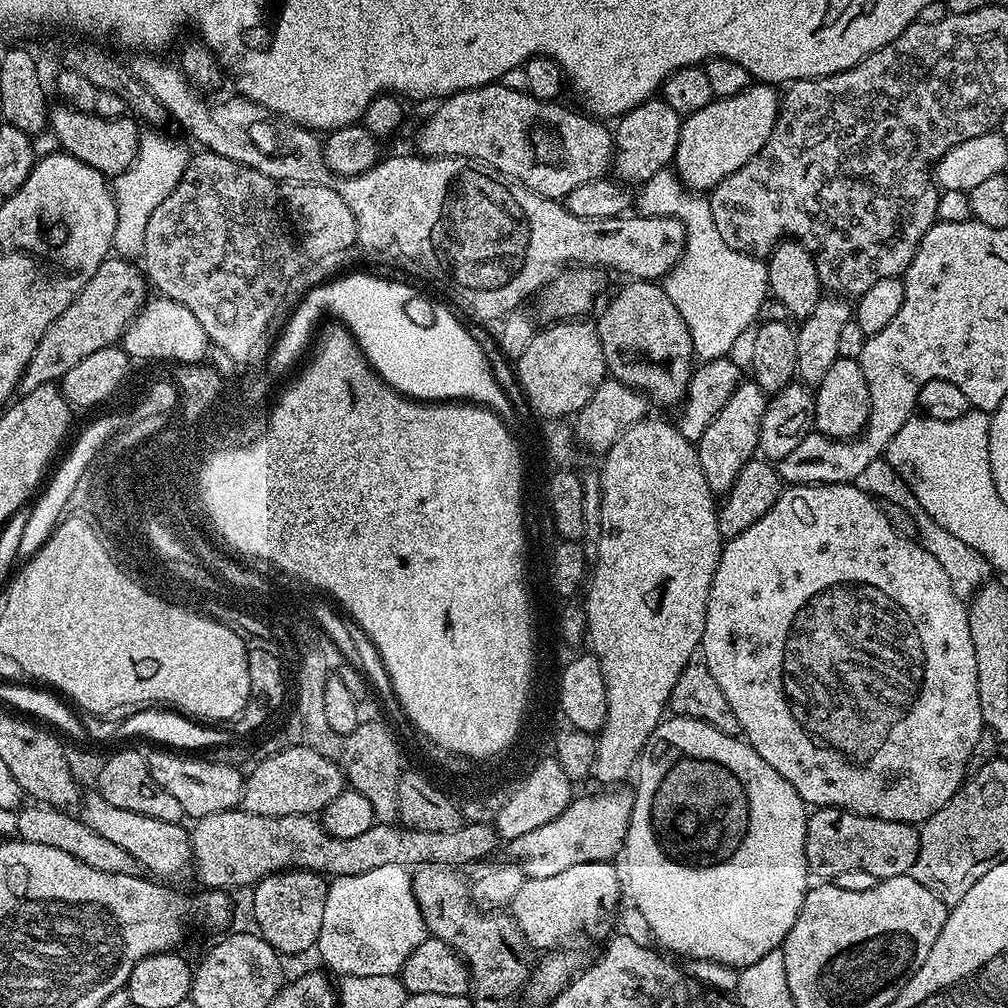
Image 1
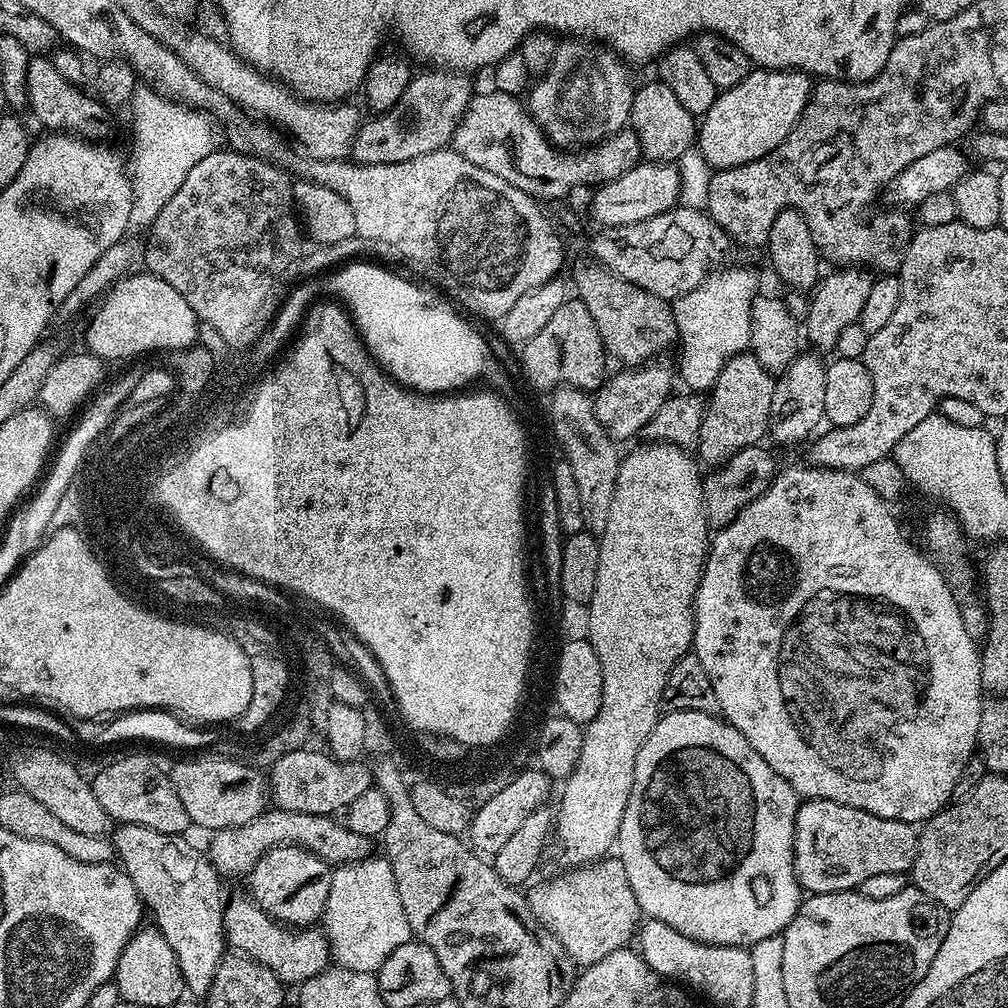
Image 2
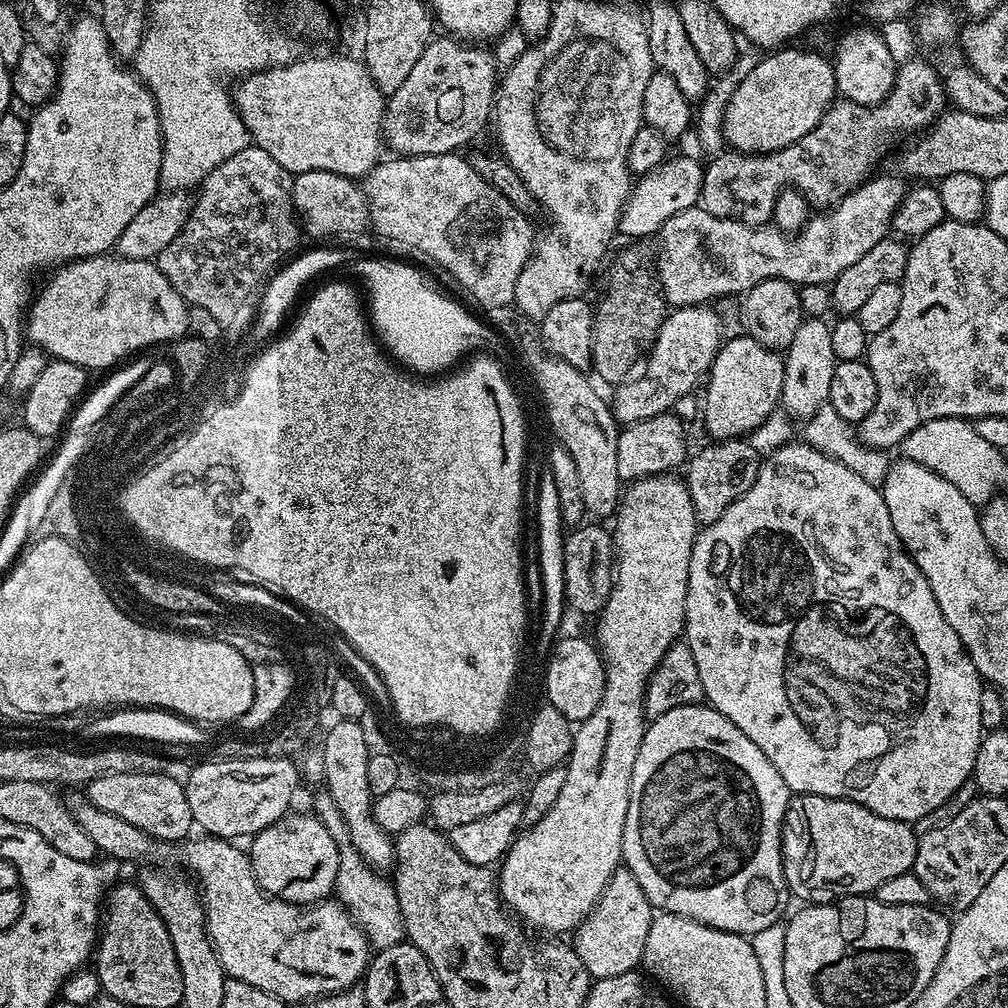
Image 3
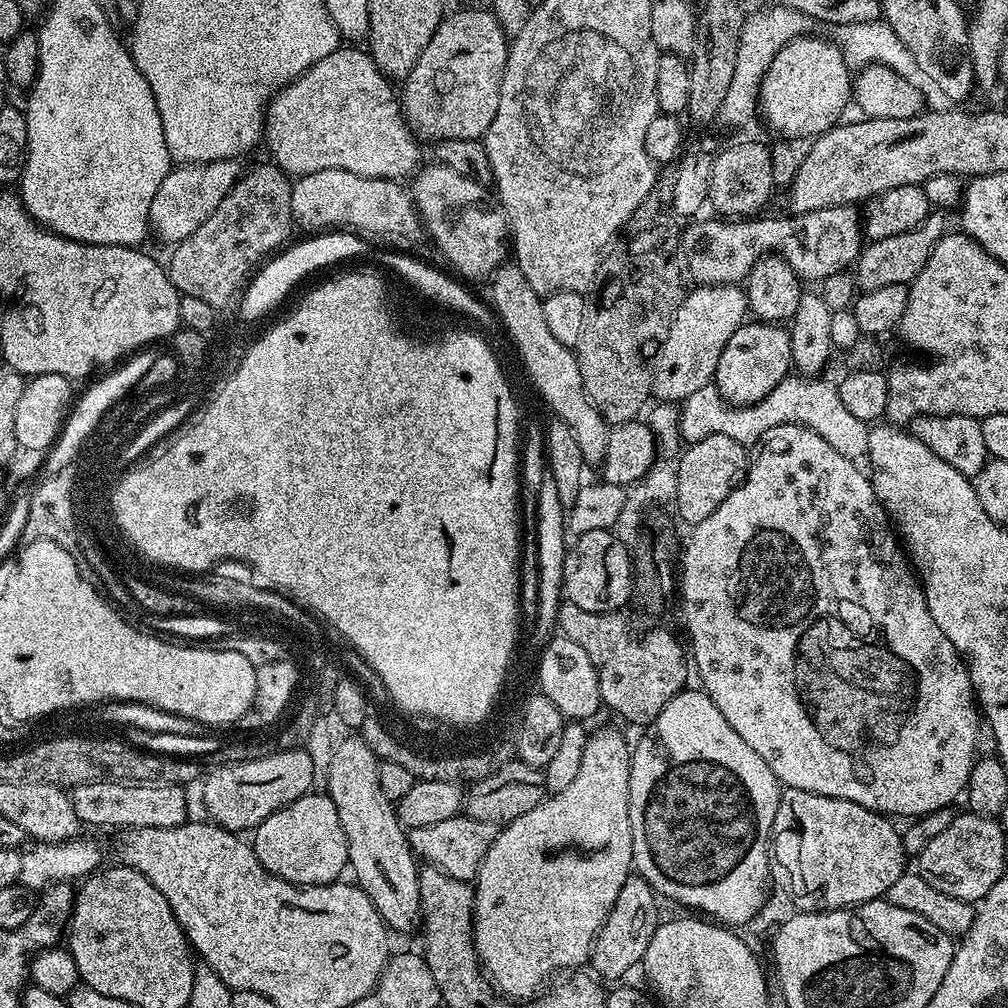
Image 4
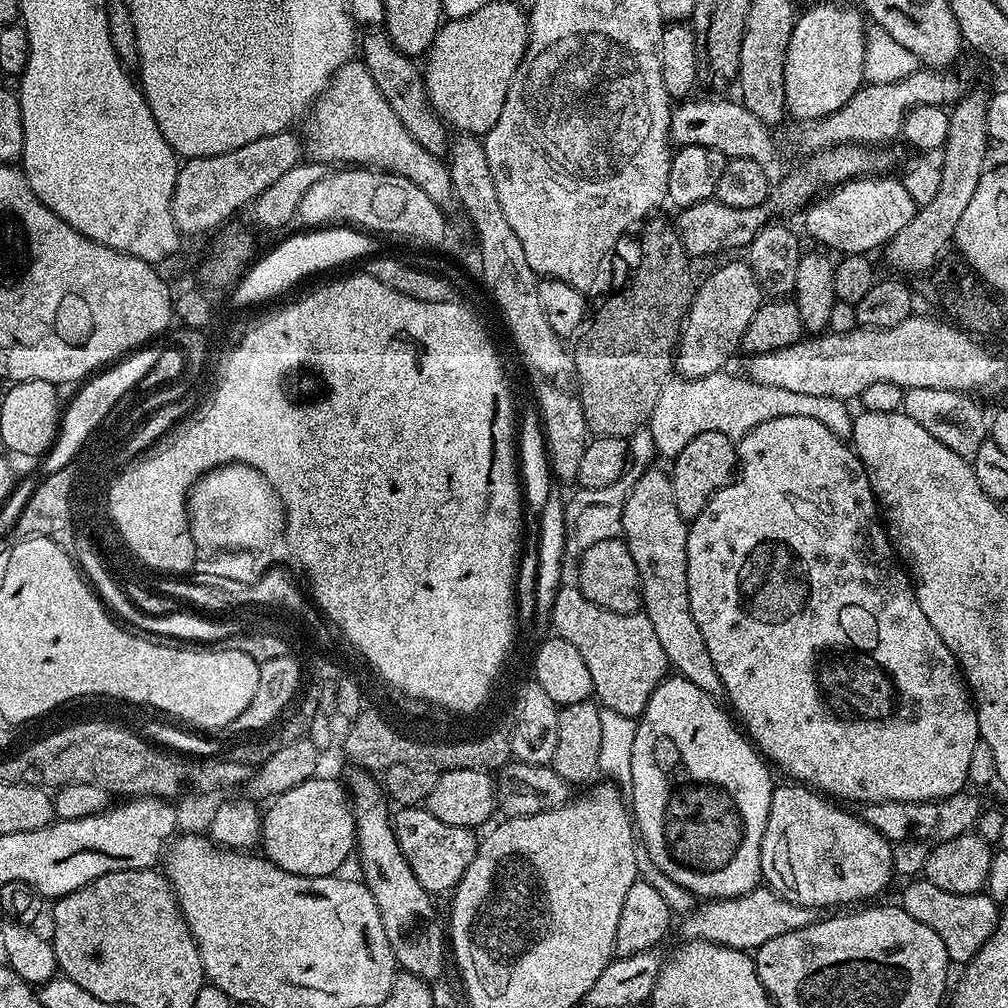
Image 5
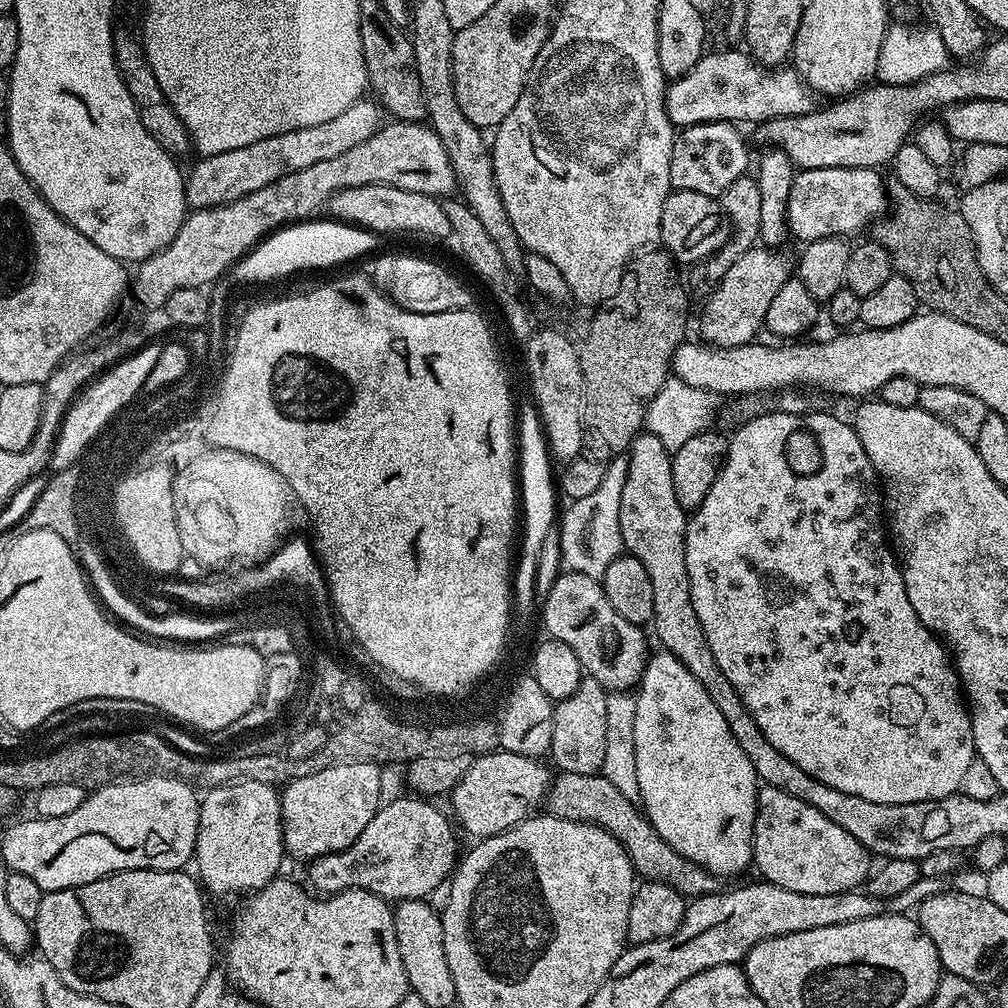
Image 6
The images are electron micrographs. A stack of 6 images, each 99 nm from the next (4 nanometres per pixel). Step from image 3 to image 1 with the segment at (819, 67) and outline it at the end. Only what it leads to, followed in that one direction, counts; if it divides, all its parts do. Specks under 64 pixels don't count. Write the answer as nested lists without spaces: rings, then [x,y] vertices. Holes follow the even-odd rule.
[[[753,83],[742,94],[714,98],[698,114],[683,117],[674,171],[686,189],[704,194],[734,174],[766,146],[780,113],[781,93],[771,84]]]

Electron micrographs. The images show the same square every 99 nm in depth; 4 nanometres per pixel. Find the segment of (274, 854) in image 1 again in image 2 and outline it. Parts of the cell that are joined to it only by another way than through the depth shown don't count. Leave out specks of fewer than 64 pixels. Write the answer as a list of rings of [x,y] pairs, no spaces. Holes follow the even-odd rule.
[[[275,806],[269,807],[254,822],[246,822],[246,826],[218,828],[211,833],[212,841],[206,848],[206,855],[211,860],[221,877],[247,877],[266,853],[281,844],[295,844],[304,848],[318,858],[322,858],[330,866],[353,864],[359,860],[367,860],[373,855],[373,841],[362,834],[354,834],[354,830],[338,824],[332,816],[318,814],[298,814],[298,810],[282,810]]]

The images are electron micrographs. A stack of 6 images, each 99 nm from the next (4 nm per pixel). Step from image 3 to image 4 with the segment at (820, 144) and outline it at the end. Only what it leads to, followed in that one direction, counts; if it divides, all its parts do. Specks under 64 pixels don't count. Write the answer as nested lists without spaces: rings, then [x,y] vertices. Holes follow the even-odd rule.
[[[744,140],[741,144],[732,144],[713,155],[708,204],[716,207],[721,217],[755,217],[763,213],[760,211],[767,206],[772,195],[772,153],[767,143],[755,144],[752,140]]]

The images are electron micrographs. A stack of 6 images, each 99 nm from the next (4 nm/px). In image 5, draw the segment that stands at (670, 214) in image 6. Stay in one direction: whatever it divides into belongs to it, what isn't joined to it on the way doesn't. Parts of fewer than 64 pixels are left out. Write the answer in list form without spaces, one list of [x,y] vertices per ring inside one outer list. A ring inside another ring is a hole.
[[[841,146],[838,148],[821,148],[815,154],[809,155],[805,164],[797,166],[793,172],[788,172],[780,181],[773,183],[768,189],[767,198],[758,206],[735,208],[726,206],[715,198],[703,200],[689,208],[679,209],[680,224],[678,231],[680,241],[689,257],[716,256],[719,252],[728,252],[731,248],[747,249],[748,243],[756,237],[758,230],[777,218],[788,218],[803,213],[813,200],[829,191],[830,186],[844,184],[848,180],[858,180],[861,176],[880,174],[885,171],[888,156],[884,150],[872,146]]]

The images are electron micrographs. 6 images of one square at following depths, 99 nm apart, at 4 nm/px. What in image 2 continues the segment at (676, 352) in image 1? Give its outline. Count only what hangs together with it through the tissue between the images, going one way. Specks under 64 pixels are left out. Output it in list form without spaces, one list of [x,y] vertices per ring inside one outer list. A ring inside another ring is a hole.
[[[586,264],[578,266],[576,277],[580,291],[575,294],[579,300],[588,301],[590,318],[598,326],[598,334],[609,357],[617,356],[624,366],[643,366],[660,355],[678,340],[672,304],[646,290],[637,291],[637,286],[623,279],[612,279],[599,268]]]

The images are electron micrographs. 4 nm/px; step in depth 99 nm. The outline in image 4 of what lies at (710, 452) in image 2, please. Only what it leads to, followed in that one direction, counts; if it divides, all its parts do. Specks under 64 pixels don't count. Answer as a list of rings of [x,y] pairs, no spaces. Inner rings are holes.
[[[746,322],[726,342],[722,358],[718,358],[714,383],[722,398],[737,408],[762,402],[778,382],[782,382],[793,371],[790,354],[790,331],[784,324]]]

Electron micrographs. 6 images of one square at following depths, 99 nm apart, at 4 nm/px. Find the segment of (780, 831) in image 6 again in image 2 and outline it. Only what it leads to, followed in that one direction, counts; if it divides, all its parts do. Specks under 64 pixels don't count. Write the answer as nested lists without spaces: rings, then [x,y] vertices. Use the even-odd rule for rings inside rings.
[[[805,799],[797,807],[794,822],[796,880],[808,894],[851,892],[859,889],[860,884],[874,874],[907,873],[916,857],[917,839],[917,829],[901,820],[878,818],[874,814],[866,814],[866,810],[854,810],[854,806],[842,806],[829,800]]]

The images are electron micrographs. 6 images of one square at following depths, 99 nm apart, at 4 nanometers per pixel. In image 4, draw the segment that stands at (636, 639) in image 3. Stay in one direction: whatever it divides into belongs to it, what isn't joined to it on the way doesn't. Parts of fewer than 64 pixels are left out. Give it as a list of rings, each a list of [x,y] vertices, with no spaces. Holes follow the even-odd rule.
[[[600,728],[588,737],[586,746],[582,750],[582,766],[578,769],[578,778],[570,782],[562,791],[549,795],[543,804],[534,806],[534,810],[526,810],[522,818],[514,818],[497,831],[490,850],[486,850],[486,858],[482,858],[480,869],[476,871],[474,881],[474,895],[476,904],[472,908],[472,945],[476,948],[476,957],[480,959],[483,971],[493,989],[501,997],[509,1001],[521,1000],[527,1002],[541,995],[545,987],[544,976],[556,972],[559,968],[576,970],[579,964],[587,965],[592,955],[592,943],[600,933],[600,927],[606,922],[626,878],[633,875],[632,863],[632,827],[630,826],[630,766],[632,754],[630,744],[624,741],[624,736],[616,728]]]

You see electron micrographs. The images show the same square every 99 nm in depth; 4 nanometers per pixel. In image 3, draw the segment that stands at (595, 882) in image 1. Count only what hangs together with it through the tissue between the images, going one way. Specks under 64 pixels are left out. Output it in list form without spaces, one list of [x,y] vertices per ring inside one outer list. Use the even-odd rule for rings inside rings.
[[[627,866],[617,868],[588,919],[583,920],[574,932],[576,953],[578,958],[582,958],[593,981],[626,974],[643,961],[646,934],[650,934],[653,915],[653,906],[642,886],[638,886],[638,878],[634,878]]]

